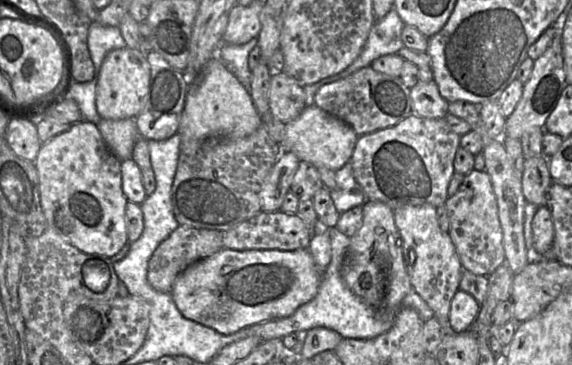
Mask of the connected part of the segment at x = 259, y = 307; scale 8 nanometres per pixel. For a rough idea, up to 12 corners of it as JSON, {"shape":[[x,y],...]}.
{"shape":[[308,247],[221,249],[186,268],[181,314],[221,334],[293,314]]}

